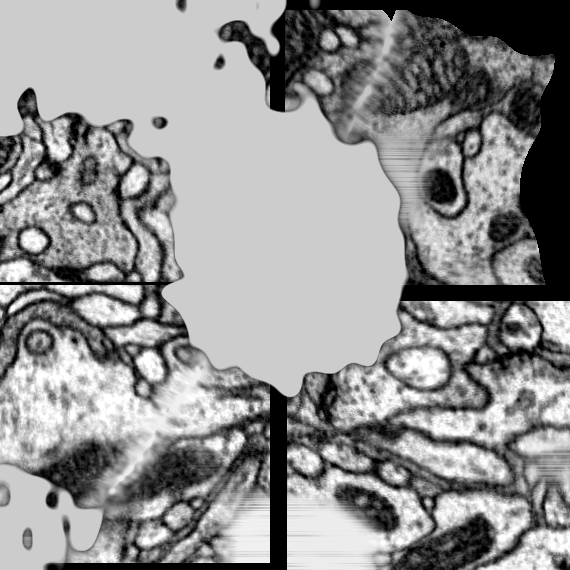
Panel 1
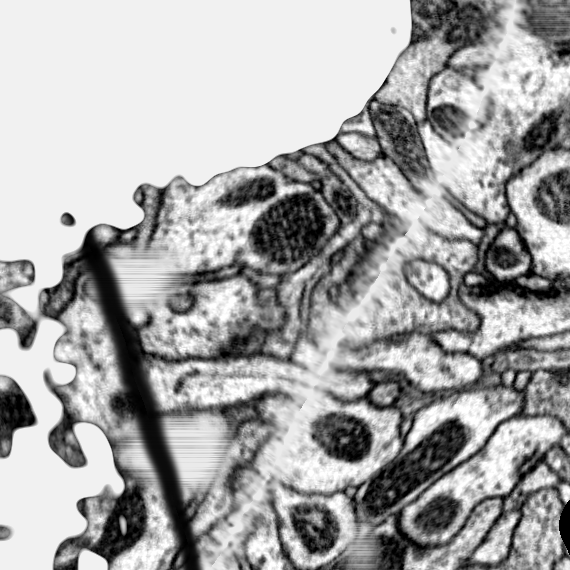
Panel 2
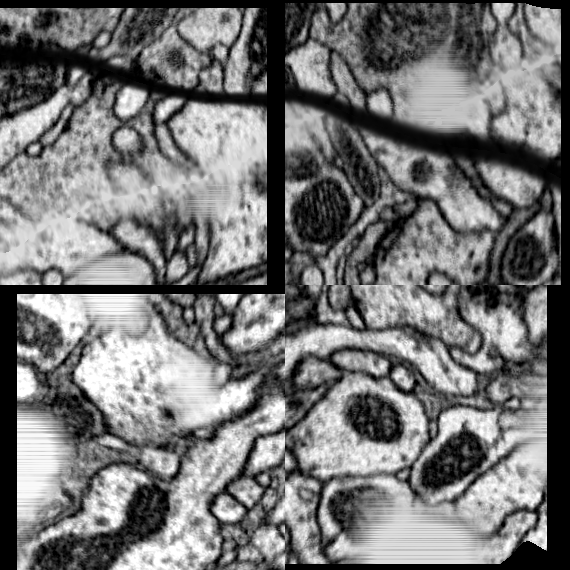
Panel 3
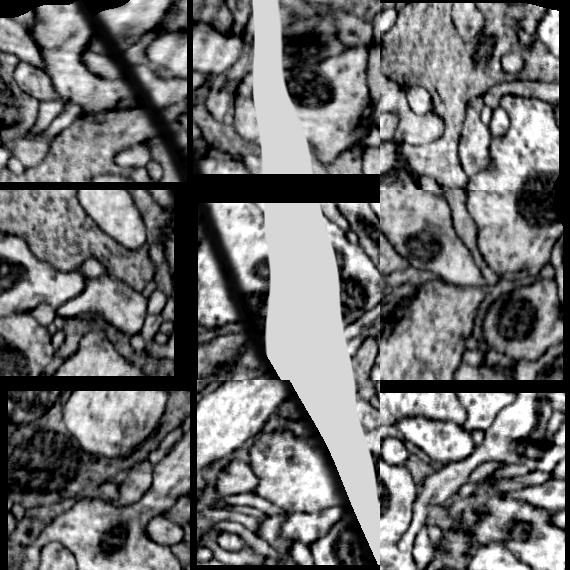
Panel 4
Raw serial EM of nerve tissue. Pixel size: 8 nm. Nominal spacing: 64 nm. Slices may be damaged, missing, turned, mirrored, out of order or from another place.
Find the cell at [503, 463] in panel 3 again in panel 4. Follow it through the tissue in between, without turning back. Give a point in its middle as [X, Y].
[492, 565]

